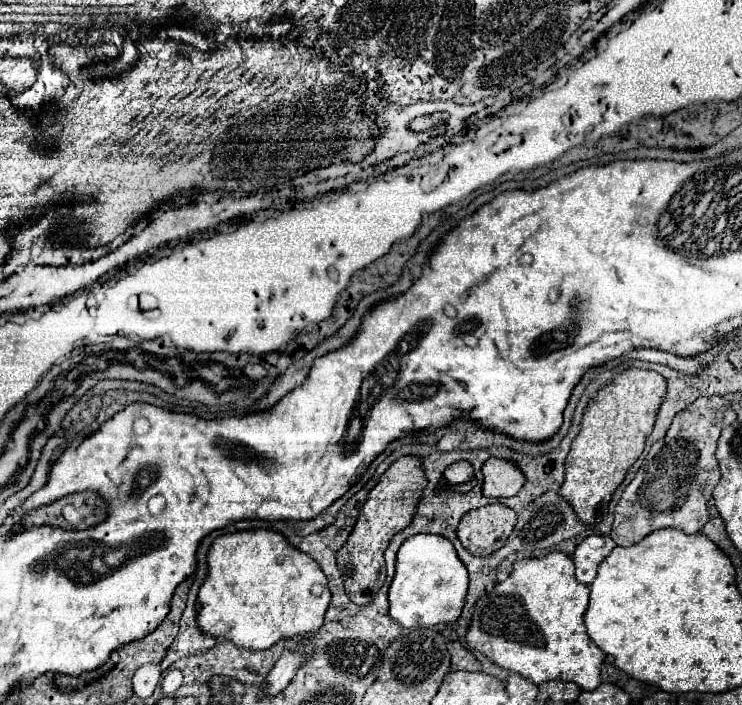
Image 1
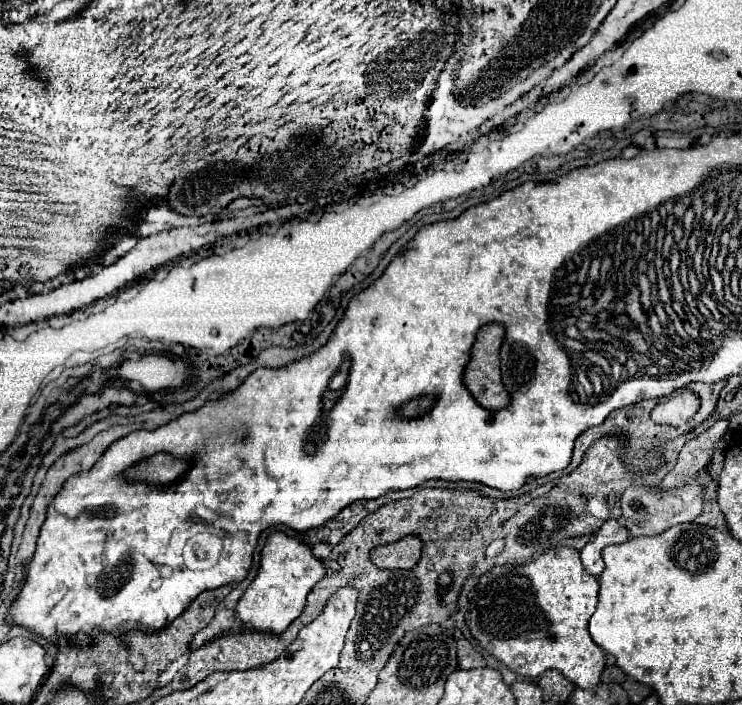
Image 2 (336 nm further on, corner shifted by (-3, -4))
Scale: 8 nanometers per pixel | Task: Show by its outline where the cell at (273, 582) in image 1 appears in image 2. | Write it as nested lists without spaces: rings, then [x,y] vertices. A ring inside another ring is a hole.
[[[275,531],[267,537],[267,545],[263,547],[261,553],[261,567],[253,583],[247,587],[245,595],[241,597],[237,605],[237,617],[257,629],[257,631],[271,631],[271,633],[281,633],[285,631],[295,617],[301,615],[305,607],[307,593],[313,589],[313,585],[325,577],[325,565],[321,559],[317,559],[311,553],[311,547],[287,537],[281,531]]]

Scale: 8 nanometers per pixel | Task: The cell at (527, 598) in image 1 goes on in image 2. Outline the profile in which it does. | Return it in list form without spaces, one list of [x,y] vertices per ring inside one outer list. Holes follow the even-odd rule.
[[[555,547],[531,563],[497,565],[481,575],[469,601],[467,627],[481,647],[513,673],[537,679],[547,669],[557,669],[577,687],[591,689],[605,667],[605,653],[587,631],[597,591],[597,577],[585,571],[579,551]]]

